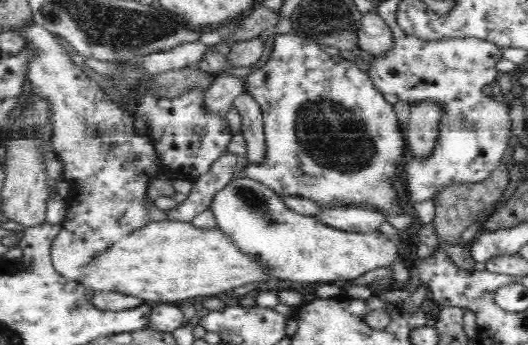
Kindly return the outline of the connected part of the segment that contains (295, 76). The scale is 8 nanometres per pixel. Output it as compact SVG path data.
M291 32L277 37L274 41L272 57L264 66L250 73L246 88L248 94L254 97L254 100L262 109L266 143L268 144L265 163L256 166L248 164L245 168L247 178L261 183L263 187L267 187L277 194L311 199L313 202L321 205L321 208L343 206L345 203L353 205L365 202L366 204L371 204L371 206L386 209L391 214L402 214L405 211L396 205L396 201L394 201L396 199L396 191L394 191L394 187L390 183L387 183L390 176L397 174L397 167L401 165L401 159L403 159L403 134L399 129L397 116L393 111L393 106L385 100L381 91L369 81L369 76L359 69L355 62L348 61L340 55L331 56L321 50L315 42L306 37L293 35Z

